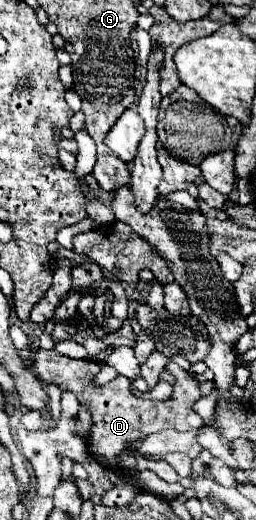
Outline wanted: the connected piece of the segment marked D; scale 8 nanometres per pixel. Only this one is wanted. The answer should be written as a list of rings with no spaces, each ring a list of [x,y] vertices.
[[[37,349],[35,351],[35,363],[33,363],[37,375],[45,383],[57,383],[61,389],[73,391],[81,403],[85,403],[93,415],[93,431],[89,439],[89,451],[100,464],[117,467],[117,455],[127,451],[131,453],[131,447],[135,441],[143,439],[145,435],[151,435],[161,429],[177,429],[177,431],[189,431],[199,429],[205,425],[205,421],[193,411],[195,401],[199,401],[201,389],[197,379],[193,379],[185,369],[181,369],[177,363],[169,363],[167,371],[173,375],[173,395],[165,401],[157,399],[141,399],[135,397],[129,389],[129,379],[117,377],[111,383],[103,387],[95,387],[94,378],[100,372],[100,364],[92,360],[69,359],[65,355],[59,355],[55,349]]]

